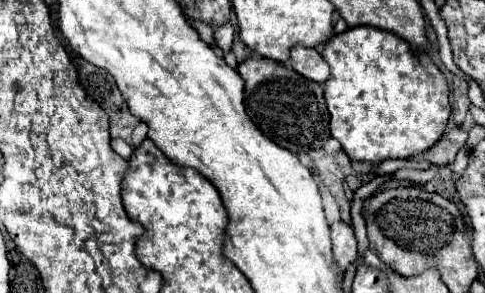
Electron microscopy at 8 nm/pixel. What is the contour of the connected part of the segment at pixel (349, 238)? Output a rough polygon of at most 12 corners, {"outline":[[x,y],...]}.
{"outline":[[349,223],[331,225],[337,265],[357,259],[357,239]]}

